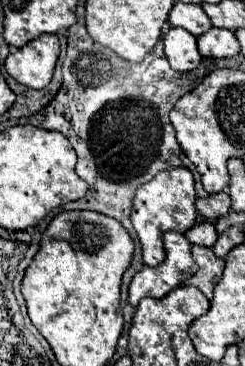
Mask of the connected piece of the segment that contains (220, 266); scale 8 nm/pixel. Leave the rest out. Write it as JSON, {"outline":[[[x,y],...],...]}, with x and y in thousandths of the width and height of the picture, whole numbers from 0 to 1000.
{"outline":[[[784,669],[784,702],[808,719],[808,740],[759,773],[808,784],[849,817],[865,817],[865,790],[898,768],[914,740],[914,708],[882,702],[865,680],[816,669]]]}

